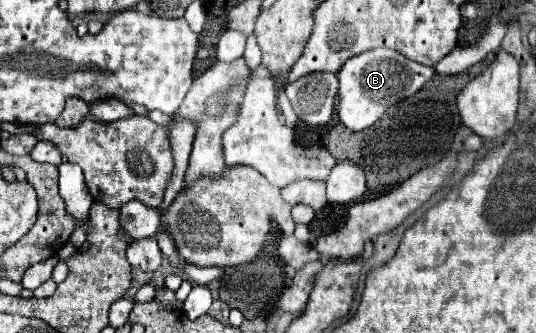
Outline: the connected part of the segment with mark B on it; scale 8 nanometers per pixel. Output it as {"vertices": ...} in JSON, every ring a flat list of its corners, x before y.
{"vertices":[[374,48,364,54,350,58,338,70,338,118,348,130,370,128,388,106,396,104,402,98,416,94,430,78,434,78,434,68,422,66,414,60,408,60,400,52,390,48]]}

